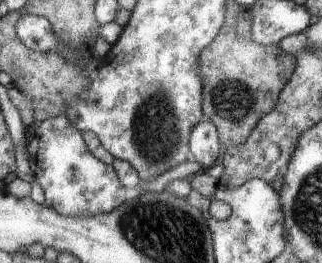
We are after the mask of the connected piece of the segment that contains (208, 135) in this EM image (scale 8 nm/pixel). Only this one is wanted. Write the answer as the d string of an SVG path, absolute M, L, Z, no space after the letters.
M204 119L191 131L190 160L197 162L205 171L213 167L217 163L217 157L221 155L219 142L216 125Z

